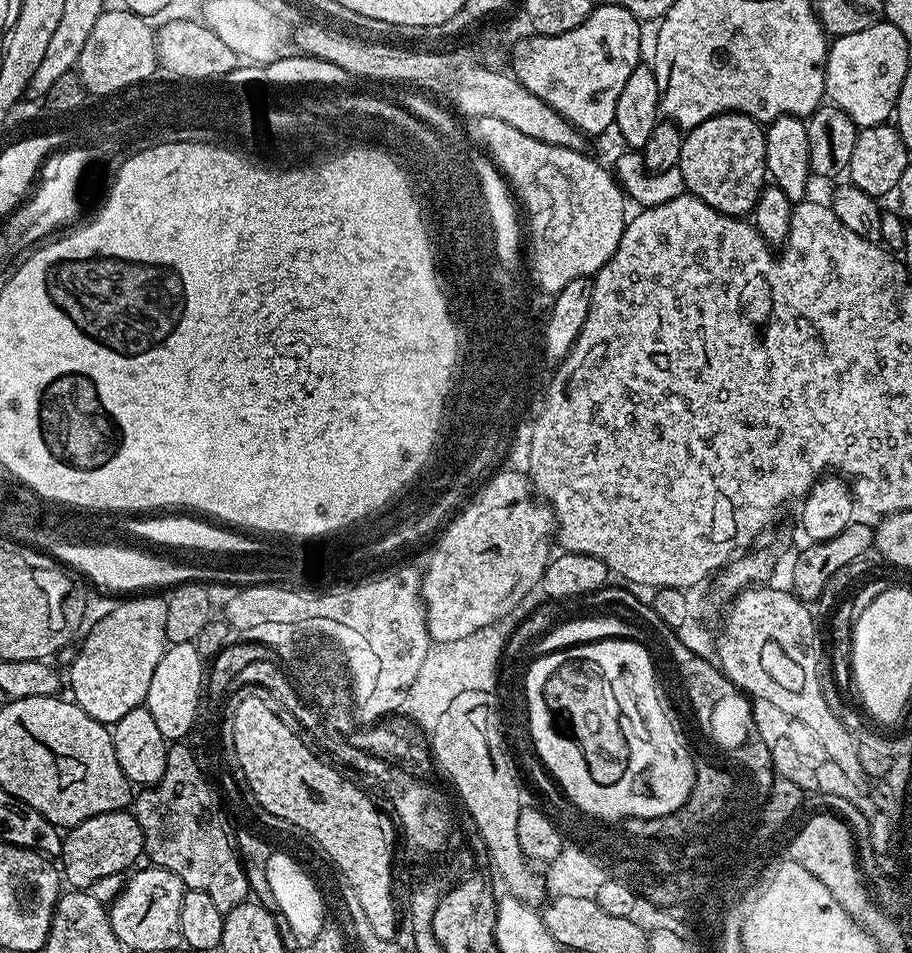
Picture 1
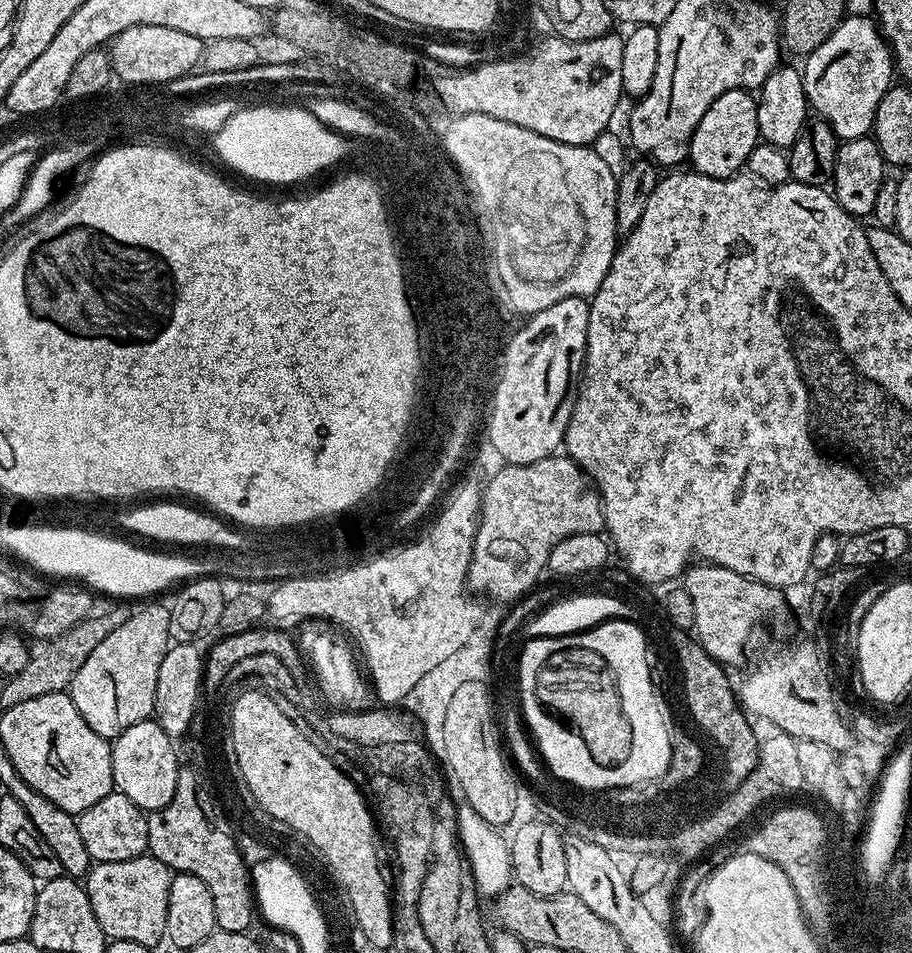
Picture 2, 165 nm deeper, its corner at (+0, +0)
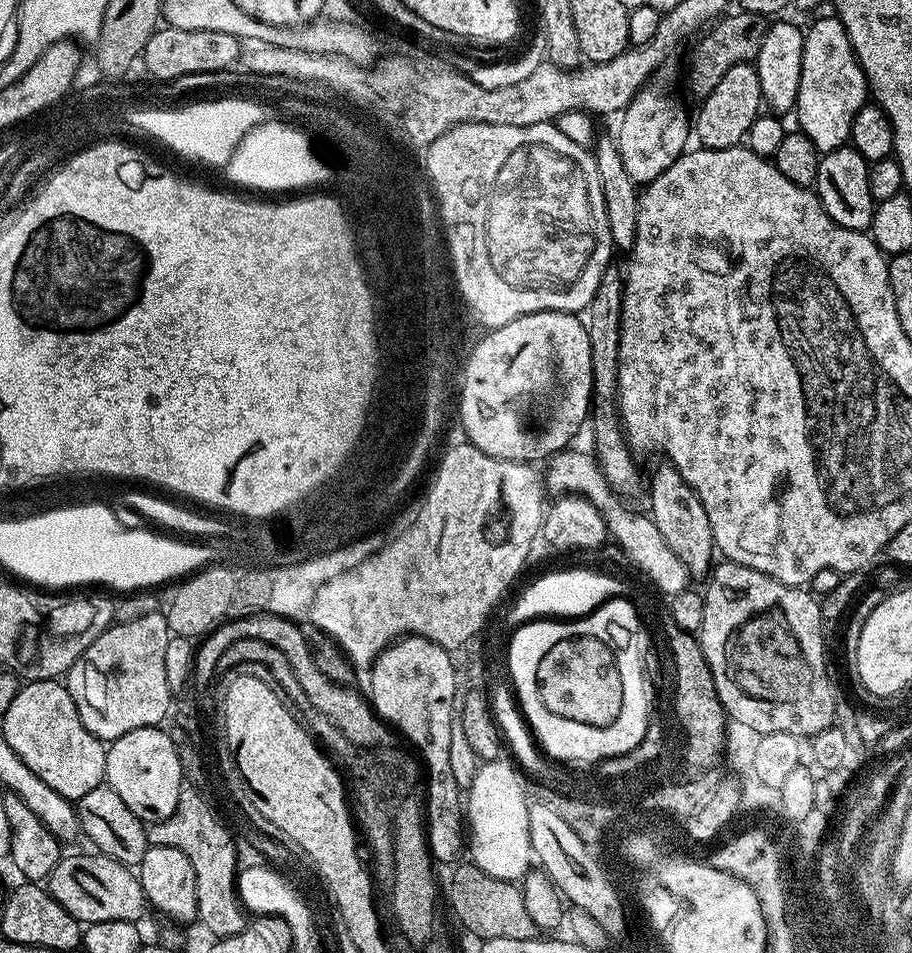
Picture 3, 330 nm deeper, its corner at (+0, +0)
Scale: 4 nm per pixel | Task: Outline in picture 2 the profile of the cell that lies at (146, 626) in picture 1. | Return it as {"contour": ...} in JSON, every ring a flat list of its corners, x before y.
{"contour":[[165,605,137,607,132,617,114,630,86,658,78,674,74,674,70,695,78,714,86,718,90,730,111,742,138,722,149,719,156,711,158,666,170,647,170,614]]}

